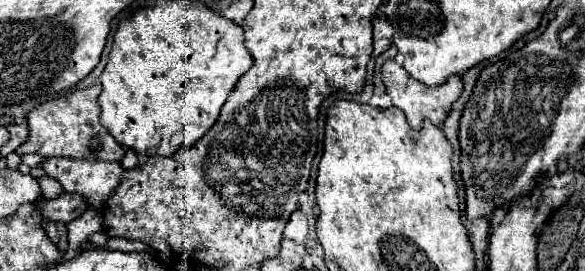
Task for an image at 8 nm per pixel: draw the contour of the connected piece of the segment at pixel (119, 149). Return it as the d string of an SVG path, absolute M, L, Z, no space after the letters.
M89 86L85 90L71 90L63 94L63 98L45 102L35 106L27 116L29 138L19 146L17 154L37 152L45 158L65 156L65 158L83 158L83 160L121 160L125 156L125 148L115 142L115 138L101 126L99 122L99 104L97 98L101 94L101 86Z

